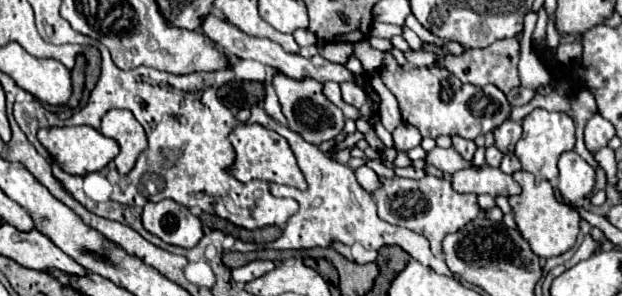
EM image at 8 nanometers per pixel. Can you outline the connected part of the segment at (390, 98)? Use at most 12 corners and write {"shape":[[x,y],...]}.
{"shape":[[380,76],[370,82],[380,96],[380,121],[392,133],[402,122],[394,94]]}

